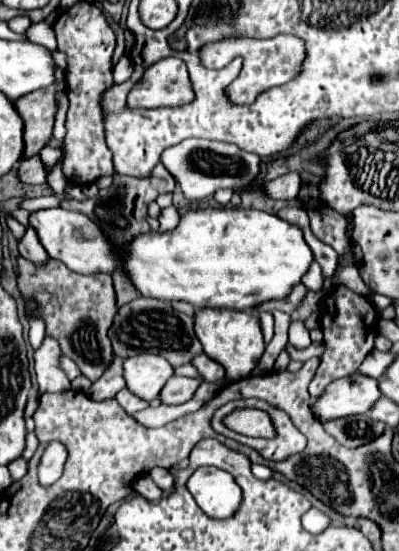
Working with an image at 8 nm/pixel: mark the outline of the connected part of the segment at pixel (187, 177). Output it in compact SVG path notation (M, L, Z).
M184 139L182 143L164 149L160 157L162 165L174 175L174 179L180 183L182 193L190 201L200 201L216 193L218 189L240 189L248 183L254 183L254 179L260 173L260 157L254 153L242 153L232 143L222 141L210 141L210 139Z

